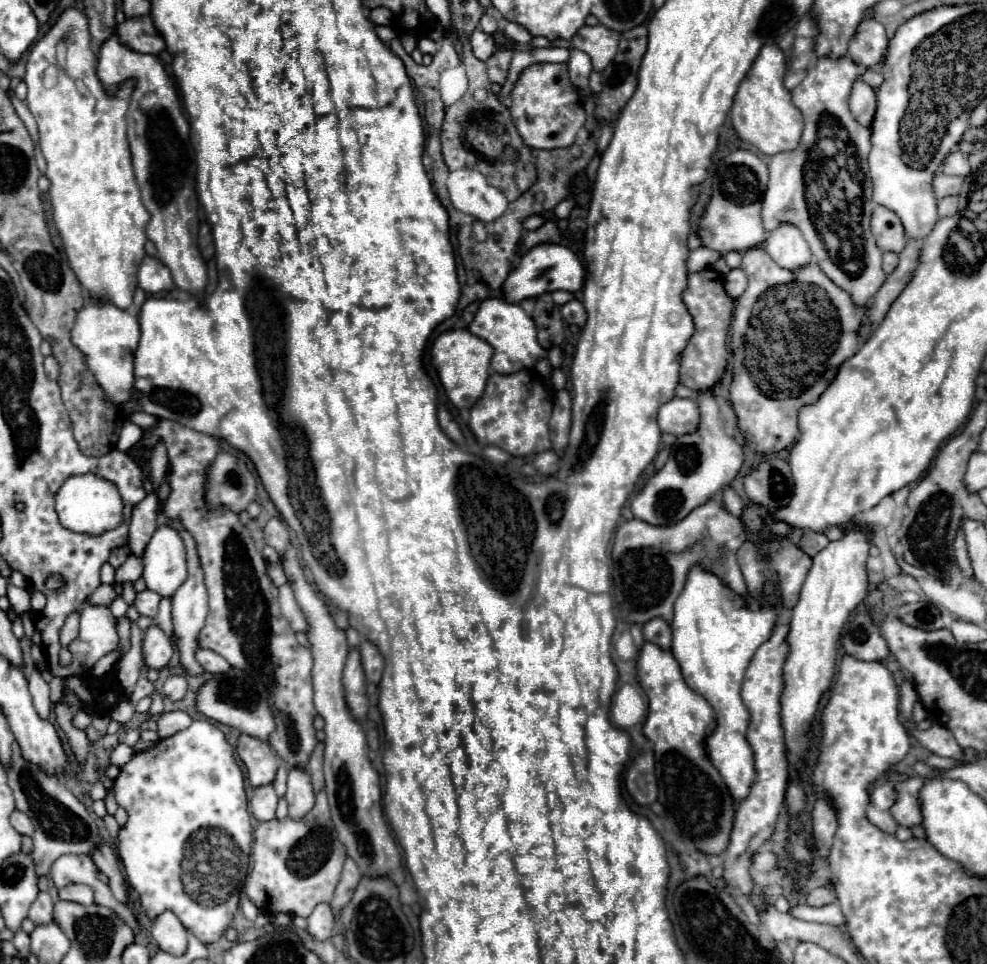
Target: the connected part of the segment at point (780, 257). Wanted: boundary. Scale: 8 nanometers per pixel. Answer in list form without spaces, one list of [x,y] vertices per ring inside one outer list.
[[[783,223],[775,231],[769,233],[763,249],[771,255],[771,259],[789,271],[799,271],[813,261],[809,245],[805,243],[801,231],[791,223]]]

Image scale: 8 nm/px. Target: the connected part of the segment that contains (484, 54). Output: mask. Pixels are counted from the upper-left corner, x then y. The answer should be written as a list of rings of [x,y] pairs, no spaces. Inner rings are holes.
[[[475,29],[471,35],[471,47],[473,47],[473,55],[481,61],[487,61],[493,51],[495,51],[495,41],[491,35],[483,33],[481,29]]]

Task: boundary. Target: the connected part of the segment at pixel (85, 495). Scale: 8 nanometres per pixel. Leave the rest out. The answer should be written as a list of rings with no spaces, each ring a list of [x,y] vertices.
[[[83,473],[73,475],[65,479],[65,483],[55,493],[55,511],[59,515],[59,521],[65,529],[85,535],[101,535],[109,529],[115,529],[123,521],[123,499],[117,491],[117,485],[97,477],[95,473]]]

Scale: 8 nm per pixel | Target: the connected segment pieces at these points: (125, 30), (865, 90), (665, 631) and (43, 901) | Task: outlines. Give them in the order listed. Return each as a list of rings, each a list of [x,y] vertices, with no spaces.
[[[141,17],[141,19],[127,19],[119,23],[117,27],[119,41],[131,47],[137,53],[159,53],[165,49],[165,43],[155,29],[151,17]]]
[[[857,77],[857,81],[853,83],[849,109],[863,127],[871,125],[875,117],[875,89],[869,87],[861,77]]]
[[[653,619],[643,625],[643,639],[659,645],[663,651],[671,649],[671,627],[663,619]]]
[[[39,893],[37,901],[29,909],[29,919],[35,925],[45,925],[45,923],[49,923],[53,919],[51,913],[53,913],[53,901],[51,901],[51,897],[47,893]]]

